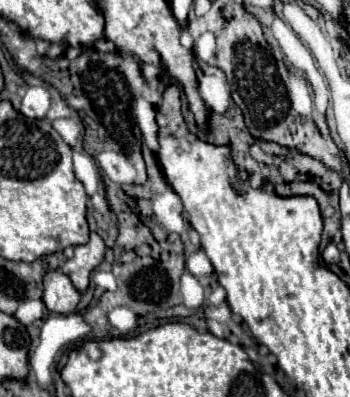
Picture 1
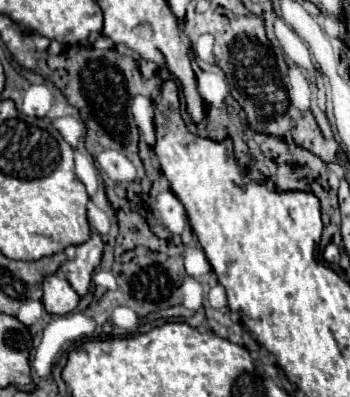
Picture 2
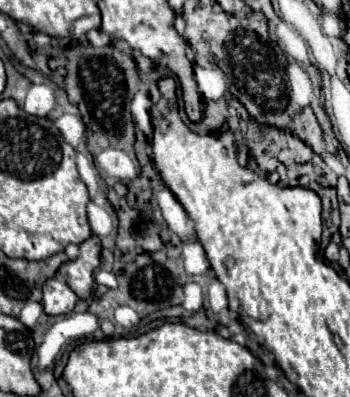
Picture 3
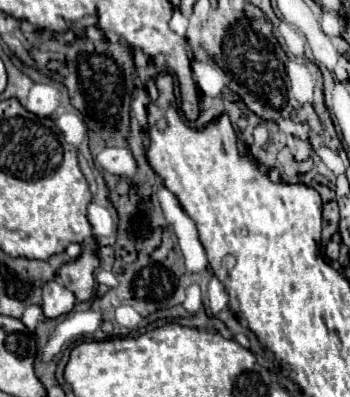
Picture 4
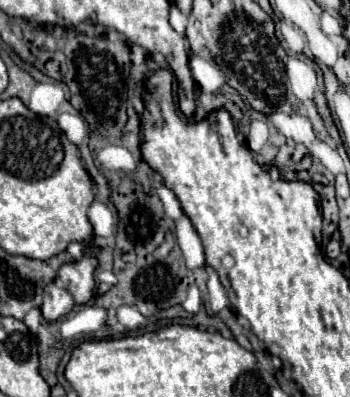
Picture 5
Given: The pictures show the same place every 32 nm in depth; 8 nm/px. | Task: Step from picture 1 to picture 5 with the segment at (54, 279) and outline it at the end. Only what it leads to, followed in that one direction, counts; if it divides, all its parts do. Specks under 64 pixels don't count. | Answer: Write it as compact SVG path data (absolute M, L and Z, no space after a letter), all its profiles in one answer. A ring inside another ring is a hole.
M50 282L44 288L44 304L40 308L42 308L44 318L48 322L52 322L52 320L62 318L64 314L68 314L74 308L74 298L66 288L58 286L56 282Z

